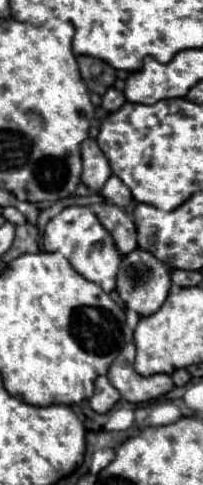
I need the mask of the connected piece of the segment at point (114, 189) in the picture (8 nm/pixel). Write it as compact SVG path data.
M111 175L111 177L107 179L105 187L101 189L101 195L103 195L109 203L113 203L113 205L117 205L117 207L127 207L127 205L133 201L131 191L129 191L129 189L123 185L123 181L119 181L119 177L115 177L115 175Z

